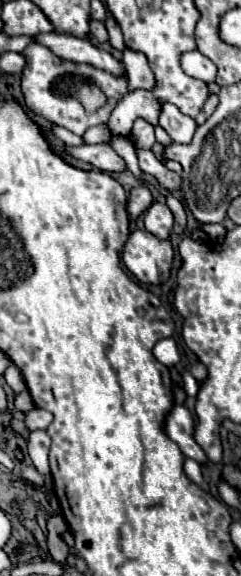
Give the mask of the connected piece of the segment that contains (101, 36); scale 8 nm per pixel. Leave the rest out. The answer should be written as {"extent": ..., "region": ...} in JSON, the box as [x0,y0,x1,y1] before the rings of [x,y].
{"extent":[89,21,109,43],"region":[[[91,21],[89,23],[89,37],[93,37],[97,43],[105,43],[109,39],[103,21]]]}

